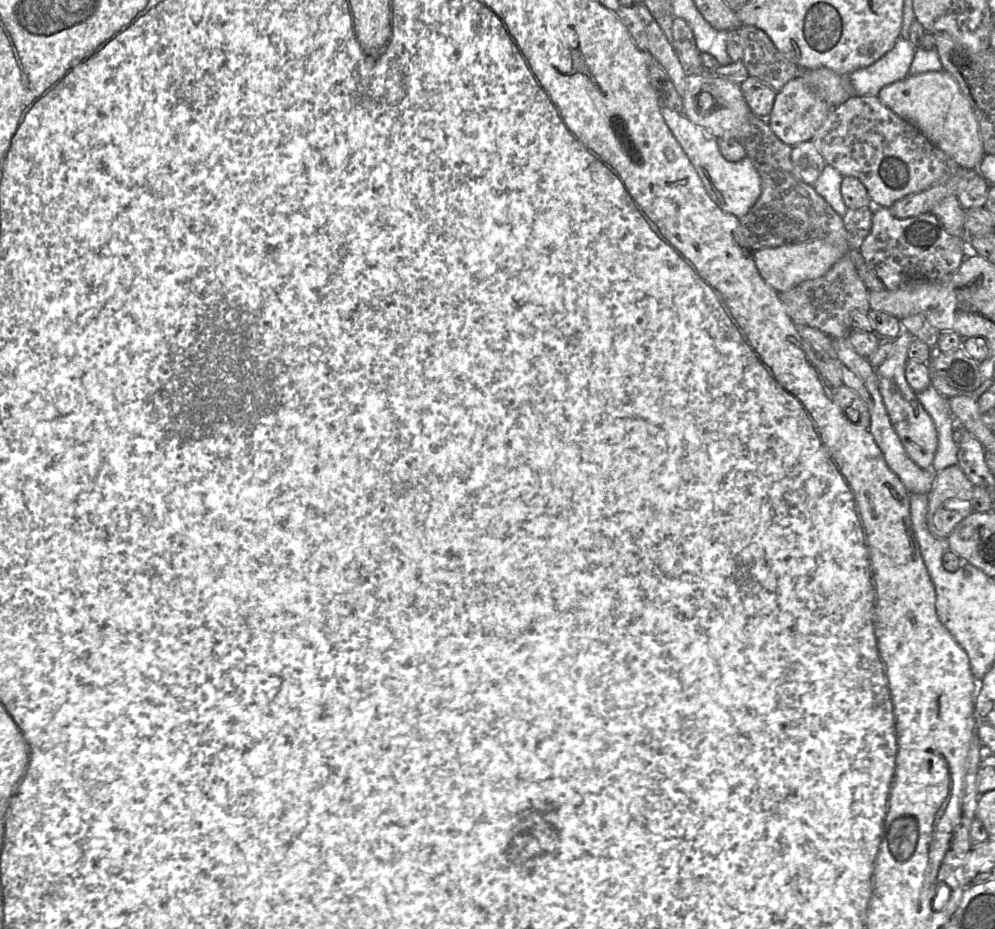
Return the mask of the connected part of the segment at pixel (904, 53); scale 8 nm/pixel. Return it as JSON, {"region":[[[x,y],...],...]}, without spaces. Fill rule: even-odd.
{"region":[[[899,36],[894,47],[884,54],[880,59],[870,66],[857,69],[849,74],[850,81],[853,84],[856,96],[878,96],[880,90],[888,84],[904,79],[908,76],[917,48],[911,43]]]}

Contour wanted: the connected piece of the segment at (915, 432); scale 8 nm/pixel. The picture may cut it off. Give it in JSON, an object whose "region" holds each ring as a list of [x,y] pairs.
{"region":[[[901,330],[894,339],[888,357],[875,368],[880,394],[891,424],[896,431],[906,454],[920,468],[929,468],[934,460],[938,445],[937,431],[931,416],[921,405],[915,392],[905,377],[905,366],[908,360],[908,347],[915,338],[910,332]]]}

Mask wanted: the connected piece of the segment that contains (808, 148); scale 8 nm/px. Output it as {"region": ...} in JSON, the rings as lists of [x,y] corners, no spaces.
{"region":[[[812,141],[792,147],[791,160],[797,176],[807,184],[814,184],[827,165]]]}

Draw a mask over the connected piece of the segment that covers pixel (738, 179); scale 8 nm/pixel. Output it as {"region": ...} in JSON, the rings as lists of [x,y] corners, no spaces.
{"region":[[[665,106],[661,107],[661,113],[695,168],[710,198],[722,211],[738,219],[745,216],[762,193],[760,175],[749,157],[746,156],[737,162],[727,161],[719,150],[718,138],[707,132],[704,127],[693,123],[684,113]]]}

